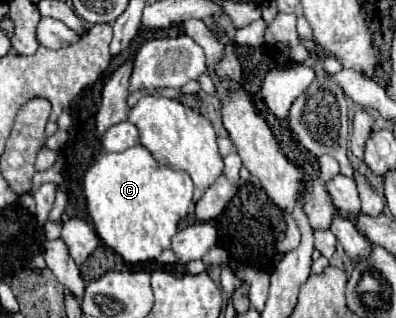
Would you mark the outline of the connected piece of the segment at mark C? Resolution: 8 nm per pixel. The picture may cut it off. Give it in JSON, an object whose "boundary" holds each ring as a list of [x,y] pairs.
{"boundary":[[[133,145],[123,153],[103,153],[85,173],[83,191],[87,197],[89,217],[101,241],[119,253],[127,263],[141,263],[155,261],[165,249],[171,247],[171,237],[177,231],[179,221],[189,213],[193,181],[183,171],[173,171],[159,165],[143,145]]]}

